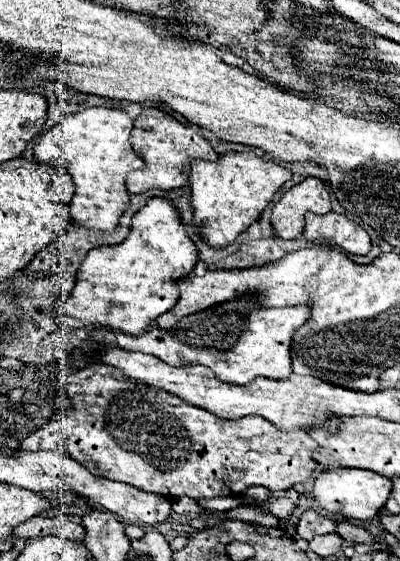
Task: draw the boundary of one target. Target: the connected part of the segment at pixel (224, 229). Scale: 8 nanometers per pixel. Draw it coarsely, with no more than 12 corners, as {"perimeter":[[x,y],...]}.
{"perimeter":[[255,152],[191,164],[191,224],[237,240],[291,172]]}

